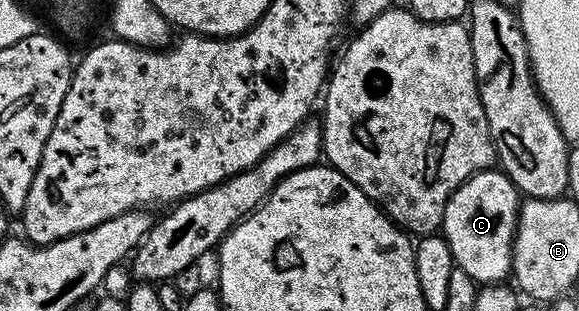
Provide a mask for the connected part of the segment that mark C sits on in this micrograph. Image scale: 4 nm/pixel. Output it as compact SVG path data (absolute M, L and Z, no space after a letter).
M500 169L479 171L450 197L444 210L442 234L450 245L455 266L470 273L477 284L496 285L509 278L521 204L520 192Z

